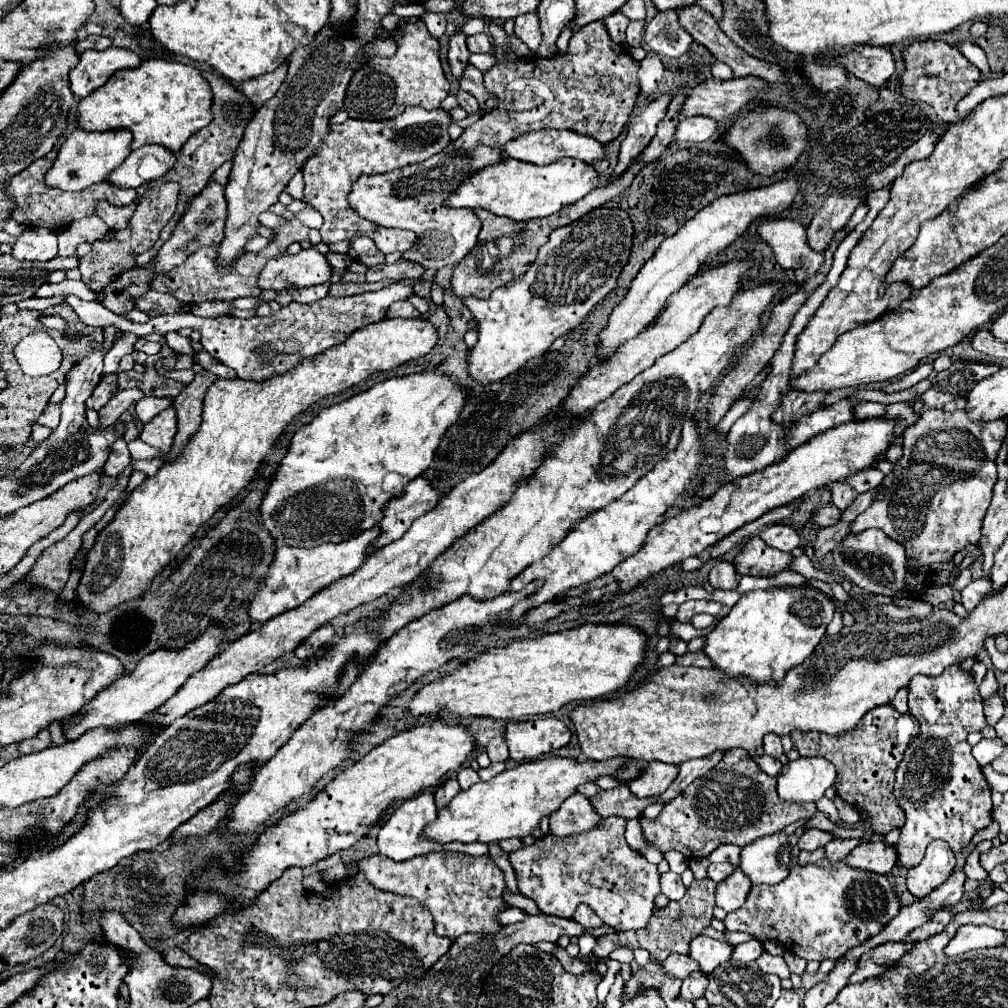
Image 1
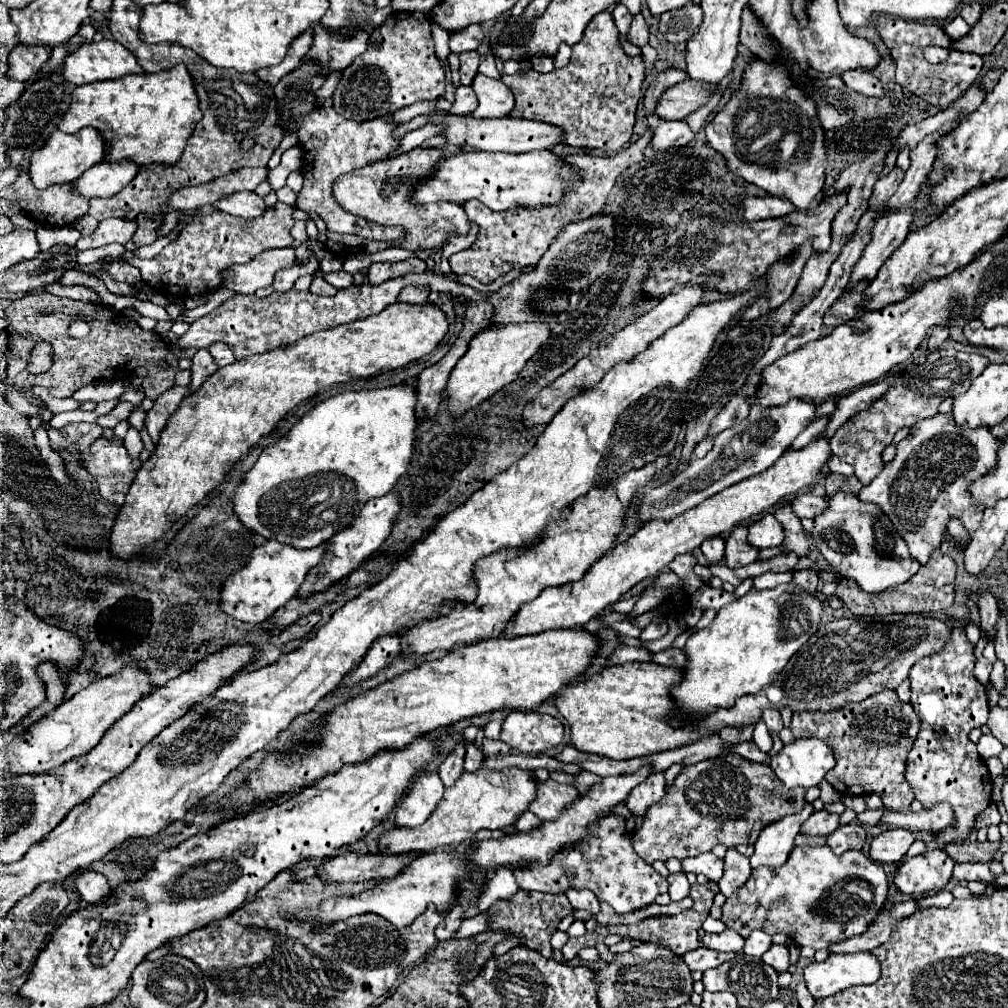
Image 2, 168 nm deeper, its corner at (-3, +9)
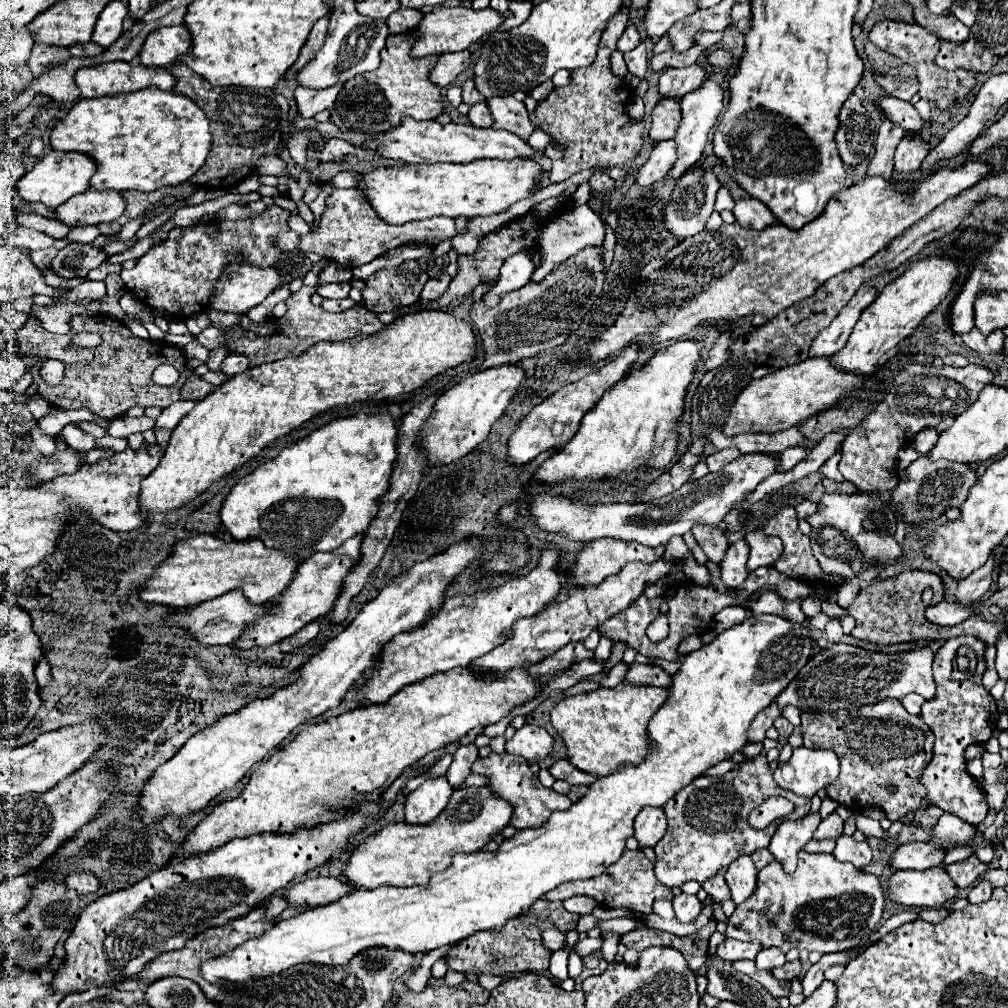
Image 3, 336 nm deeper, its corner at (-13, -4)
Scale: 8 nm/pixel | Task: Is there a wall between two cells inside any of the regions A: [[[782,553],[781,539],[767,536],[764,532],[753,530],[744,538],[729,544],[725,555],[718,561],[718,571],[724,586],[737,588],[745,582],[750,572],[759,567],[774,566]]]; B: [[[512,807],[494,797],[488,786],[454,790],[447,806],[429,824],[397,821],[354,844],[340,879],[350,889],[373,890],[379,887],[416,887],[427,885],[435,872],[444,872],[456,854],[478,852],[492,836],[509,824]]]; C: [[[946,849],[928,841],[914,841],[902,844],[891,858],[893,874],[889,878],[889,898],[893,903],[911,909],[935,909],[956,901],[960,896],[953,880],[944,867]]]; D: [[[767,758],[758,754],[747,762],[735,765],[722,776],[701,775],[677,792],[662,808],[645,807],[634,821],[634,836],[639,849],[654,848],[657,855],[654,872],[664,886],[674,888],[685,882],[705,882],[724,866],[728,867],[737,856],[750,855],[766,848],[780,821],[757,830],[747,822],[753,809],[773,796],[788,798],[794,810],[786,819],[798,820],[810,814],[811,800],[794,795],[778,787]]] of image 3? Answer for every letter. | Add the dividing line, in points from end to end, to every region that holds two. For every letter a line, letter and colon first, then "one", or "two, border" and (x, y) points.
A: two, border (744, 538), (749, 548), (745, 561), (745, 566), (749, 573)
B: one
C: two, border (943, 865), (920, 870), (897, 869), (894, 871)
D: two, border (662, 808), (667, 822), (666, 830), (654, 847)

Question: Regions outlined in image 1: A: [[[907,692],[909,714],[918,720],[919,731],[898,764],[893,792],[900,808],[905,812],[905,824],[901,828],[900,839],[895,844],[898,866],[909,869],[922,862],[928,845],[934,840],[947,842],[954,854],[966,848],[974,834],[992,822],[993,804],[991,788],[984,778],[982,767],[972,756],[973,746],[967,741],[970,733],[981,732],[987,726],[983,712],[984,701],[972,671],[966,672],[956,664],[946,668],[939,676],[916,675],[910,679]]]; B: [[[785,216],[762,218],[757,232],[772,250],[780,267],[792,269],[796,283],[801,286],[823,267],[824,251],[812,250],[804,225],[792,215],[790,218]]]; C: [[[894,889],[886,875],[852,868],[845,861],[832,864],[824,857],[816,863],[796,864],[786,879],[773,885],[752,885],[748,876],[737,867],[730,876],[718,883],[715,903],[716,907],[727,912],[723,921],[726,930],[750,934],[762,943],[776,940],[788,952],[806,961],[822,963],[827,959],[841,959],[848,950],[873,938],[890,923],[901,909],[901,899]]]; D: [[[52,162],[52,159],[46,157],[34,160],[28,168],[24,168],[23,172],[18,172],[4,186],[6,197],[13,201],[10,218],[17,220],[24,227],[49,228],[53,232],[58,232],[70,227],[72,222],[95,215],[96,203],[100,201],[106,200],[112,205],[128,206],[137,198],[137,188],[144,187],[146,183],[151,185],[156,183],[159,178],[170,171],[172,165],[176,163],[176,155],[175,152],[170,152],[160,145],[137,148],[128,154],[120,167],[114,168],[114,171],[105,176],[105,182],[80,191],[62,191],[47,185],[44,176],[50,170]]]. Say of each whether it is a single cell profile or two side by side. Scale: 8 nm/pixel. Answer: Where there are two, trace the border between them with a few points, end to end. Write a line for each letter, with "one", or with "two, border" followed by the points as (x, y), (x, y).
A: one
B: one
C: two, border (752, 885), (741, 906), (727, 913)
D: two, border (105, 181), (118, 187), (135, 189)

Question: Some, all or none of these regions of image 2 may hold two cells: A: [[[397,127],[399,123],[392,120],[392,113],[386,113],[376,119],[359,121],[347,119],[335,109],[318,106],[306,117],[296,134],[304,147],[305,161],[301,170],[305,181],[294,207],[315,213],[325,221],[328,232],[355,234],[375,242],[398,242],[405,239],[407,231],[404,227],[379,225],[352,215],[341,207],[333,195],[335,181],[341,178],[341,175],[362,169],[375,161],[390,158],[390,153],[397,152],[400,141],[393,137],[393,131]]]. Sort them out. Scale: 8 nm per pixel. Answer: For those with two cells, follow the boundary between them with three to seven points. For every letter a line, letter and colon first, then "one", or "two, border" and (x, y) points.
A: one

